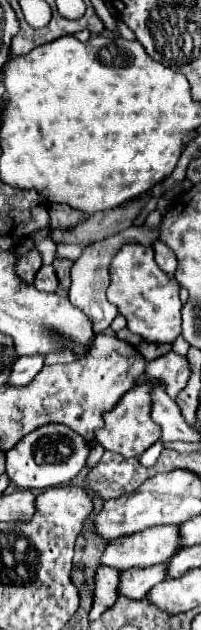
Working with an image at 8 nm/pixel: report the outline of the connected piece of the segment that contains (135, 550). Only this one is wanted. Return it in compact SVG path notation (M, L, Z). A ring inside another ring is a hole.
M154 526L142 534L130 534L130 538L118 538L106 546L100 556L100 564L116 570L148 568L168 562L178 550L178 526Z

